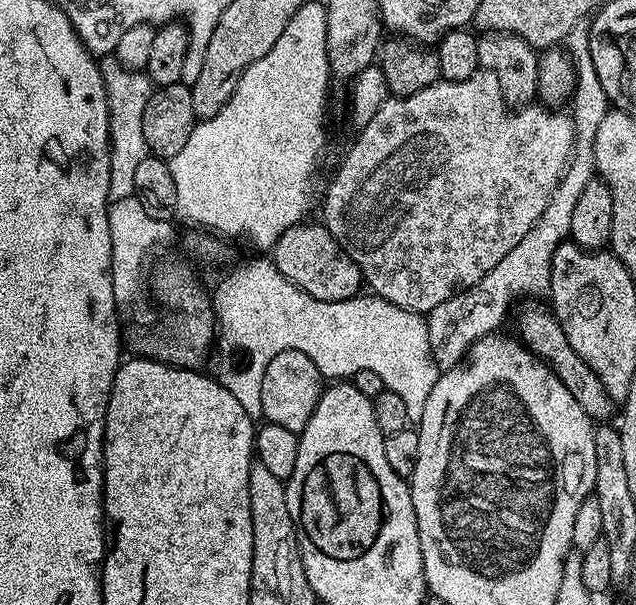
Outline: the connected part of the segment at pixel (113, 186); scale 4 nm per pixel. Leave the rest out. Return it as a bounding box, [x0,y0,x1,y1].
[99,54,154,201]

